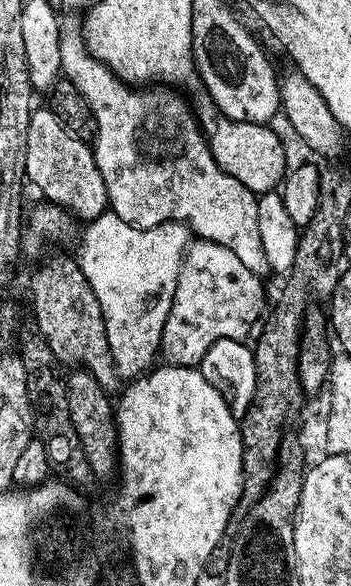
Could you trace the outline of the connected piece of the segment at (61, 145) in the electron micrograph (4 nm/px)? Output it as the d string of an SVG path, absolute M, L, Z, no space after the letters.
M47 107L34 108L31 115L31 123L27 127L27 167L25 168L25 176L33 185L46 197L54 206L62 205L65 209L70 209L77 217L85 217L84 219L92 219L106 212L109 204L109 196L107 195L107 187L103 183L103 175L99 175L99 167L93 158L92 148L88 144L85 145L80 136L76 133L70 133L68 129L64 129L59 123L57 116Z

